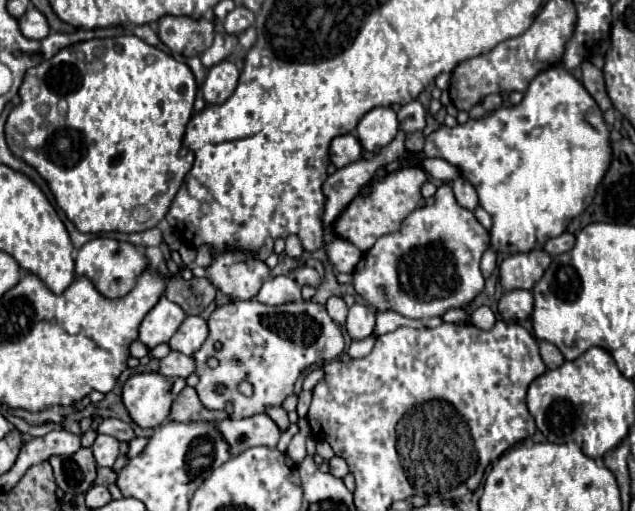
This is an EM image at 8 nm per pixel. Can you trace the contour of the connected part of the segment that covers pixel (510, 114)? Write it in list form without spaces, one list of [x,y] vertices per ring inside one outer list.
[[[551,67],[551,69],[539,73],[539,75],[531,81],[529,89],[525,91],[523,101],[521,101],[519,105],[515,105],[515,107],[497,109],[497,111],[493,111],[491,115],[487,115],[485,119],[479,119],[479,121],[469,119],[465,125],[457,125],[457,127],[453,127],[453,129],[441,125],[437,131],[433,131],[433,133],[427,137],[423,153],[425,153],[425,157],[441,157],[441,159],[447,159],[451,165],[455,165],[455,167],[461,169],[461,175],[475,187],[477,195],[479,195],[479,205],[493,217],[493,227],[491,227],[491,231],[489,231],[489,233],[491,233],[491,249],[493,249],[495,253],[505,253],[505,255],[515,255],[515,253],[527,253],[527,251],[533,251],[533,249],[541,249],[547,239],[561,235],[561,233],[567,229],[569,221],[571,221],[573,217],[581,215],[581,213],[589,207],[589,203],[593,203],[593,201],[589,201],[589,199],[593,199],[595,189],[597,189],[599,181],[603,179],[603,175],[605,175],[605,171],[607,171],[607,167],[609,167],[609,161],[611,161],[609,129],[607,129],[605,121],[603,121],[601,109],[597,107],[597,103],[593,101],[593,97],[585,91],[585,87],[583,87],[569,71],[565,71],[563,67]]]

